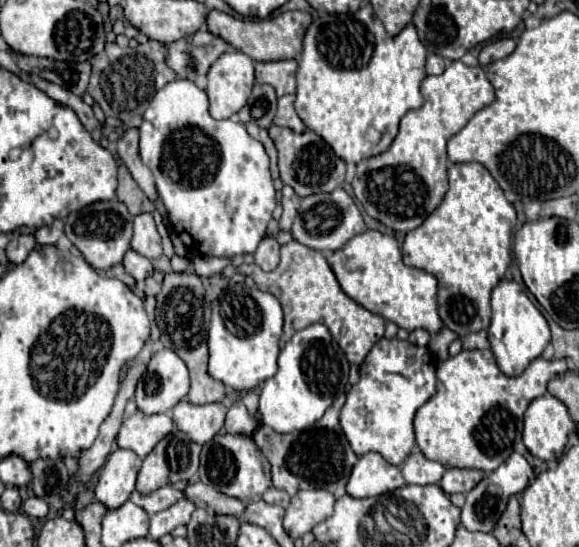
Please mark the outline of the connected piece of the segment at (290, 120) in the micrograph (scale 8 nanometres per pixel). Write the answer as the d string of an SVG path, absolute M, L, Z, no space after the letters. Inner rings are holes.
M283 95L277 103L277 115L275 115L275 125L279 127L289 127L295 133L303 133L305 131L305 123L299 119L299 115L293 109L293 101L295 95Z

